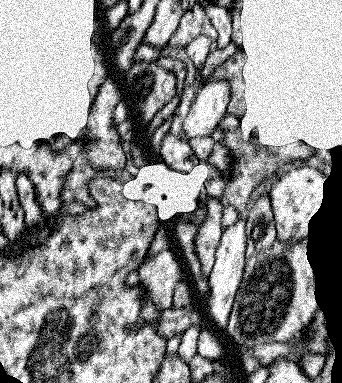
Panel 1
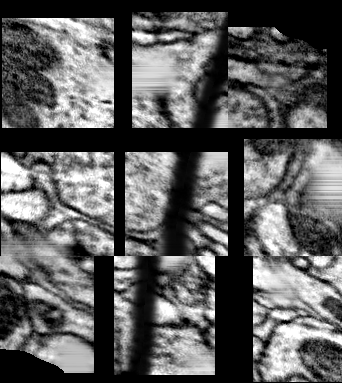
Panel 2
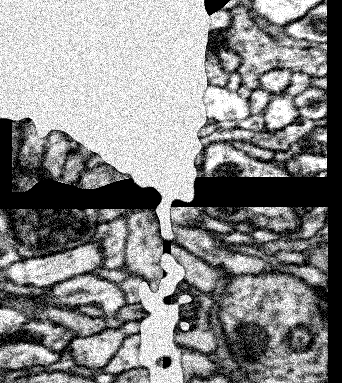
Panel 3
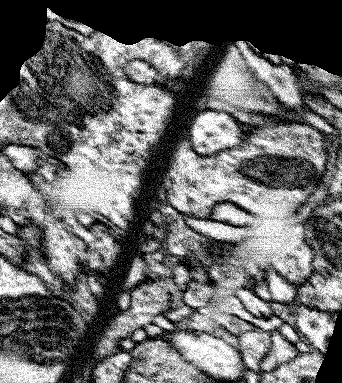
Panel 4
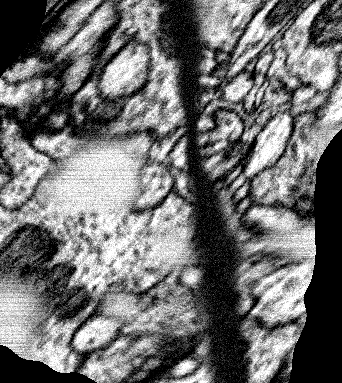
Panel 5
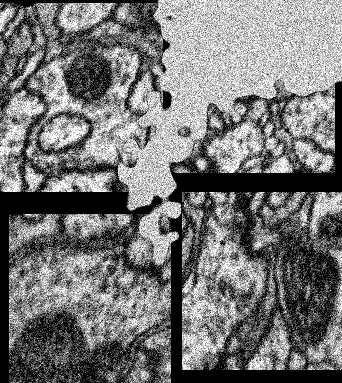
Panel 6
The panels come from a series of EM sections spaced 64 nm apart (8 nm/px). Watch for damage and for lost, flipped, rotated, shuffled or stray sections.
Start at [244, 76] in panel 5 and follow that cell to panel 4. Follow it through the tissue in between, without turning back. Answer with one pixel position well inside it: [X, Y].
[258, 307]

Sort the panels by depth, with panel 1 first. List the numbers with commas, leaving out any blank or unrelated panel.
1, 3, 2, 5, 4, 6

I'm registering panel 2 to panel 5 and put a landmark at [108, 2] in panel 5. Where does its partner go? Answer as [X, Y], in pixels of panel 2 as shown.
[253, 91]

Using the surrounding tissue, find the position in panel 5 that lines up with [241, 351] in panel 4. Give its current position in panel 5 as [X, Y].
[278, 105]

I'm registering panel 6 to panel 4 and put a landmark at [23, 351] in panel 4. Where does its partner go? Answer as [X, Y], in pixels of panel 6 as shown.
[333, 302]

